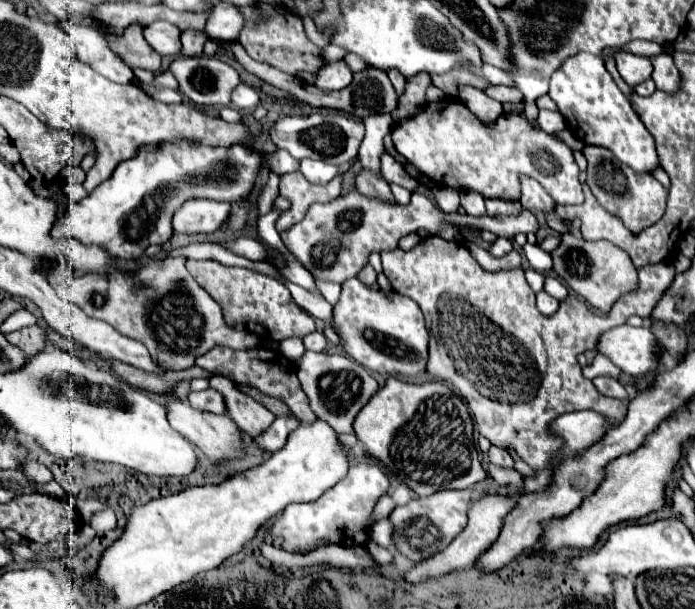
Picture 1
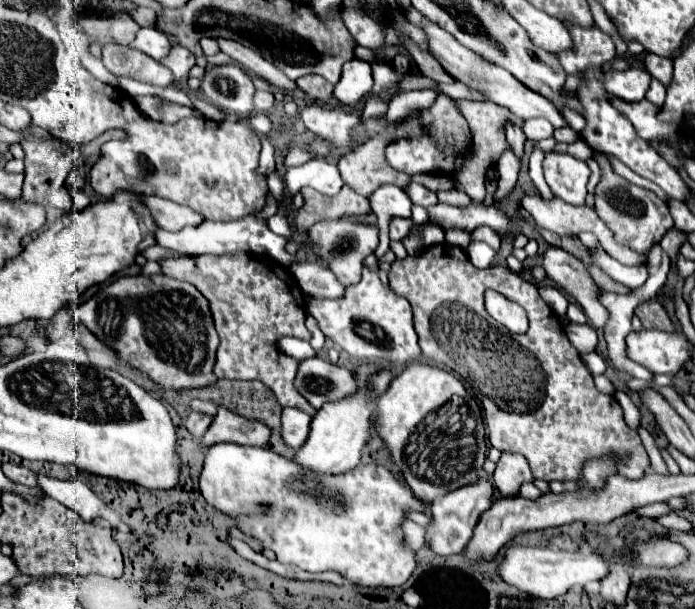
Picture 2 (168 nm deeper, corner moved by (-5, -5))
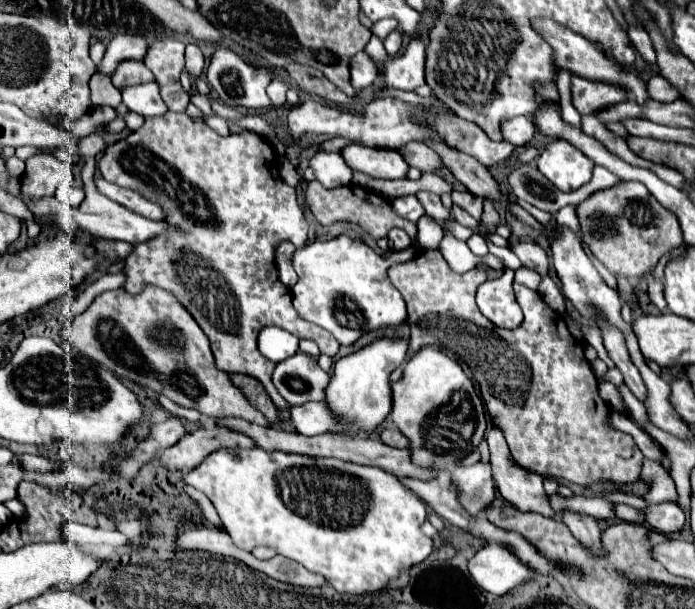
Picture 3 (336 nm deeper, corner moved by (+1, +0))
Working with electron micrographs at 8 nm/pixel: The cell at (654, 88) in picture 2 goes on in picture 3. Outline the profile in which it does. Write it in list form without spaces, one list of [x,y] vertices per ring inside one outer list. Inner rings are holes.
[[[652,75],[650,77],[650,81],[648,81],[648,95],[652,95],[652,99],[662,101],[662,103],[670,103],[670,101],[678,99],[676,89],[668,81],[664,81],[662,75]]]

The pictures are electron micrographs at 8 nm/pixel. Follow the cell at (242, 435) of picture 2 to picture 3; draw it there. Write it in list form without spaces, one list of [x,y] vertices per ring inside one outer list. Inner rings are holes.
[[[214,423],[212,427],[200,427],[198,431],[192,431],[188,435],[184,435],[176,445],[164,449],[162,463],[170,471],[178,471],[178,469],[180,471],[190,471],[196,465],[200,465],[206,459],[208,453],[212,453],[212,451],[216,451],[220,447],[254,447],[254,441],[248,435],[240,433],[240,431],[234,431],[234,429],[228,429],[228,427],[222,427],[222,425]]]

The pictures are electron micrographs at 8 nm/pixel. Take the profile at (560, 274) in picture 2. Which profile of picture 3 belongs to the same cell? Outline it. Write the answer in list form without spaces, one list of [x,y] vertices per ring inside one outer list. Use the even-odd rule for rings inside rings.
[[[528,241],[528,243],[514,243],[512,245],[512,251],[516,253],[516,257],[522,261],[522,265],[528,265],[530,269],[536,269],[536,271],[542,271],[542,275],[546,273],[548,269],[548,253],[534,241]]]

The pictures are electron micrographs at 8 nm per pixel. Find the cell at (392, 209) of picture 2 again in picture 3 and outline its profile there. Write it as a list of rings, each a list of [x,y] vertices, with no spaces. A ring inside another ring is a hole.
[[[386,197],[392,205],[392,209],[398,213],[404,219],[407,219],[413,223],[424,215],[424,209],[420,207],[420,201],[416,197]]]

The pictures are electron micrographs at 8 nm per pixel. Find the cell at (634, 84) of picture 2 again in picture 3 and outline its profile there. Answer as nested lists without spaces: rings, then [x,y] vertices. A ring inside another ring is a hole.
[[[572,75],[572,101],[578,113],[592,115],[592,107],[600,107],[600,103],[620,103],[628,99],[628,91],[604,83],[604,81],[590,81],[580,75]]]

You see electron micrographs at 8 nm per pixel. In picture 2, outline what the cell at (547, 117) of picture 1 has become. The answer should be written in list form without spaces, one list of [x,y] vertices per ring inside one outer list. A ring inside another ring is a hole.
[[[530,118],[530,120],[526,120],[522,130],[524,130],[528,140],[542,140],[542,138],[550,138],[554,134],[552,124],[548,120],[544,120],[544,118]]]

